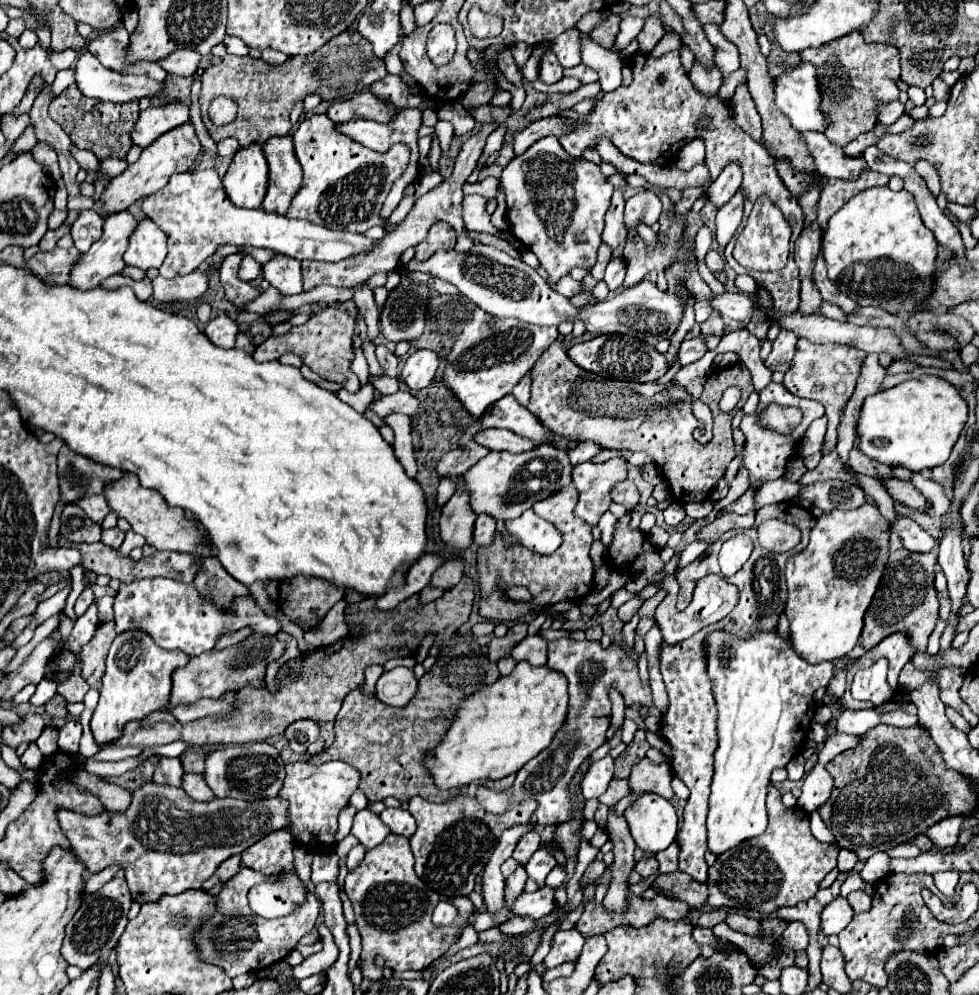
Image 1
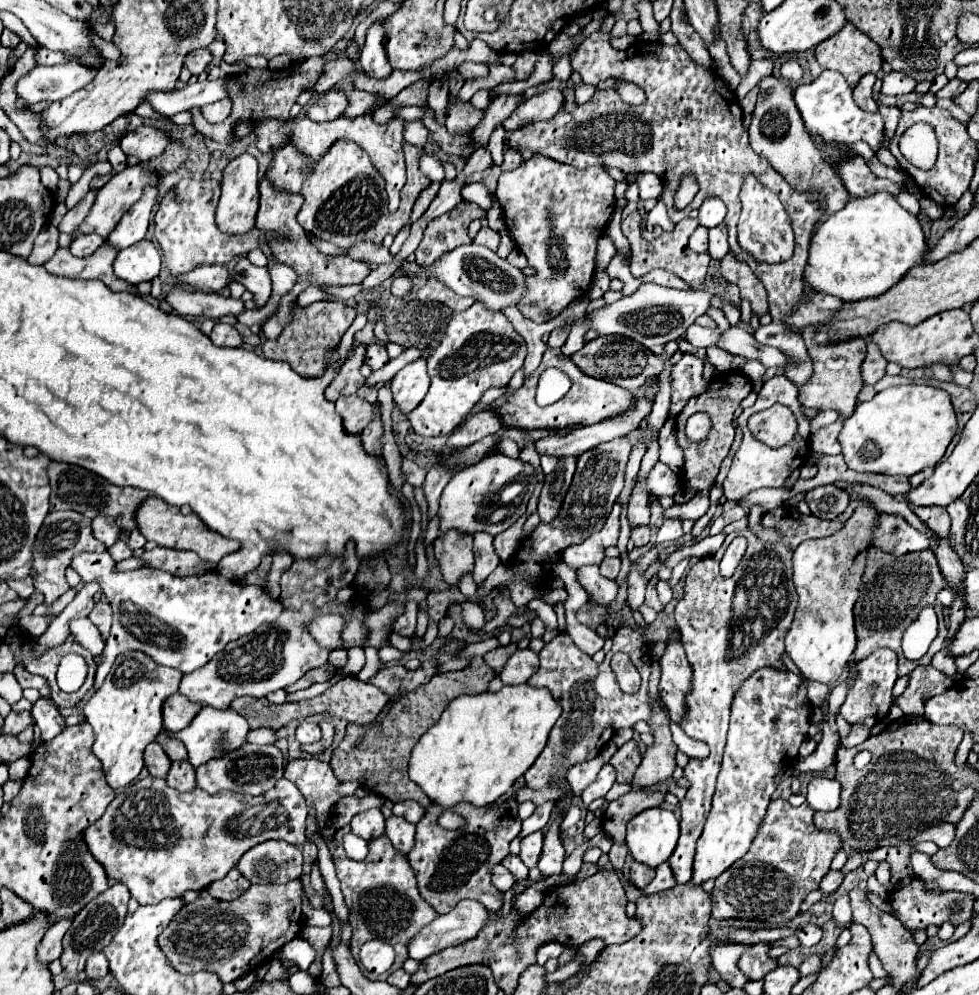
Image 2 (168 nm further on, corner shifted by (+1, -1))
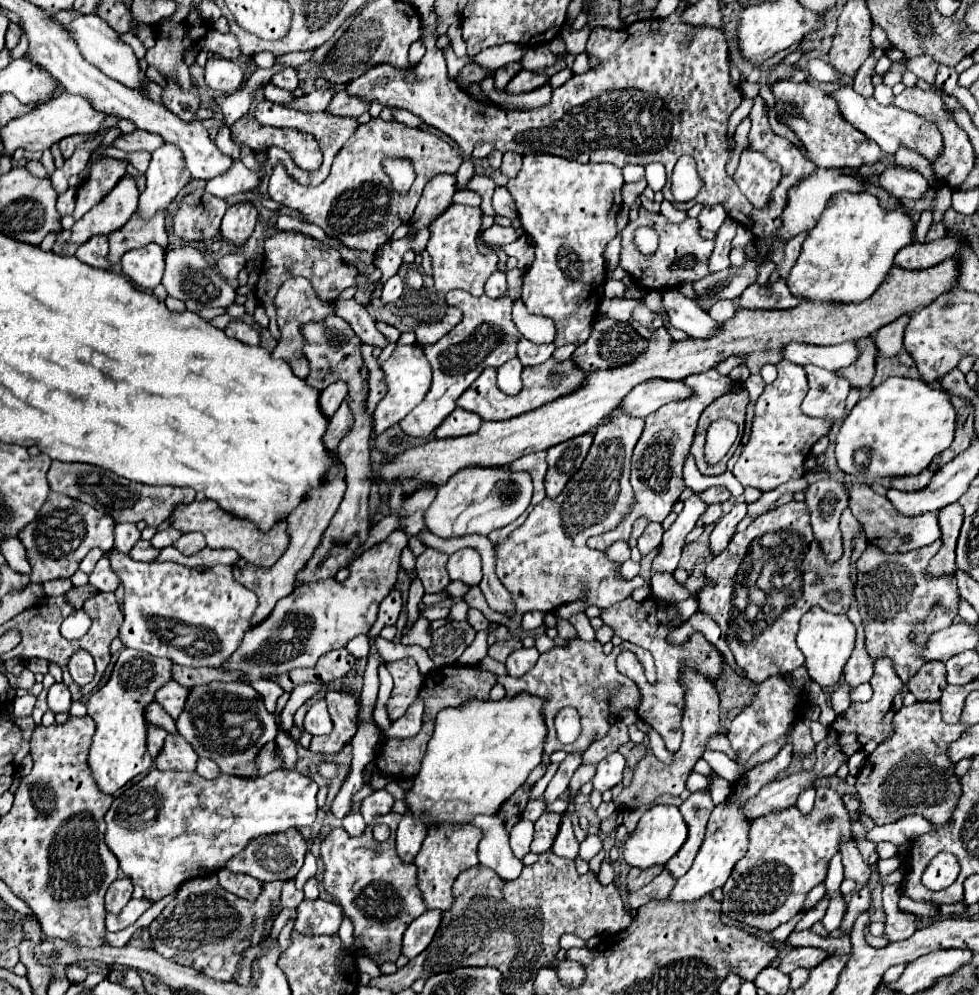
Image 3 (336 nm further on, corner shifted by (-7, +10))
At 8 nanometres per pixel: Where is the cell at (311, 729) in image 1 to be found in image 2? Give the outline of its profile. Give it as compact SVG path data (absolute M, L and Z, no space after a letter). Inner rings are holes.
M302 722L302 724L296 728L296 740L298 740L300 744L318 742L318 740L320 740L320 726L318 726L318 724L312 724L312 722Z

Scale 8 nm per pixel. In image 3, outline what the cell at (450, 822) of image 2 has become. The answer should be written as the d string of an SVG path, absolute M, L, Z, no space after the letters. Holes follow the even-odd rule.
M477 815L471 823L482 829L482 841L478 845L478 859L480 859L480 863L490 867L492 871L496 871L506 881L514 879L522 871L524 865L522 865L520 859L514 857L514 853L512 853L512 849L508 845L508 831L506 831L504 821L498 815Z

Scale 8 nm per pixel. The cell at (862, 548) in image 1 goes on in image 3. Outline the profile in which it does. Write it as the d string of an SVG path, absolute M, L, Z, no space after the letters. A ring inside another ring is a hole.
M820 607L810 609L802 617L800 631L796 637L796 643L806 657L804 667L808 669L810 679L816 681L820 687L832 687L838 683L842 669L844 669L846 661L850 659L850 653L854 649L854 641L856 641L856 627L848 621L848 617L826 613Z

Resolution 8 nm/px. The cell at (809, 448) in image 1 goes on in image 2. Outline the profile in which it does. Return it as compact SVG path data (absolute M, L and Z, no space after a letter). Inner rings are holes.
M818 412L818 416L810 422L810 428L824 428L832 422L836 422L840 416L836 412Z

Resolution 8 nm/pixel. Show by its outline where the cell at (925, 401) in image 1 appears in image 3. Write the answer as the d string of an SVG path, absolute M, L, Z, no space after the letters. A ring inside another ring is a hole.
M890 377L844 417L834 445L836 463L840 471L866 481L918 475L952 443L954 419L956 413L944 389L930 387L920 379Z

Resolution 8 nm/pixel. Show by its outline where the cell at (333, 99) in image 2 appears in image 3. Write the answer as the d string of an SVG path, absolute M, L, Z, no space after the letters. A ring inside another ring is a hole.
M316 89L312 93L306 93L302 97L296 97L294 101L282 103L282 105L290 105L294 109L302 109L306 113L314 113L314 111L326 111L330 99L332 99L332 93L328 89Z

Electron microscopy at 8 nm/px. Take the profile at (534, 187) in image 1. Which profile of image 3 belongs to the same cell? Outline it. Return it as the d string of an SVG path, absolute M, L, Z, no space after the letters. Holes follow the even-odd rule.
M526 155L520 173L508 181L508 191L516 201L518 217L524 231L534 241L536 259L524 275L522 301L534 315L544 315L554 321L556 337L554 345L562 347L566 343L580 345L590 337L592 323L598 315L598 305L602 301L606 263L604 247L616 237L616 213L622 207L620 189L624 185L622 171L610 163L588 163L568 161L556 155Z

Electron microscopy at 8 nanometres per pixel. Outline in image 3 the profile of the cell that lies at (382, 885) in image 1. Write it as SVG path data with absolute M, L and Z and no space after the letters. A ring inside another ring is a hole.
M372 825L366 827L362 837L350 837L342 827L332 827L320 843L320 859L324 861L324 889L342 903L342 909L354 923L354 935L362 939L370 959L376 963L396 961L400 957L402 935L406 927L424 913L424 899L416 887L416 865L404 865L400 861L396 855L396 835L392 833L386 841L378 843L372 837Z

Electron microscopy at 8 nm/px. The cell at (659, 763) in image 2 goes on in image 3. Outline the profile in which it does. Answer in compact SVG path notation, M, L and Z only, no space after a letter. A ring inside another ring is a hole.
M626 597L618 605L610 605L610 607L602 609L600 619L606 625L610 625L622 641L630 641L634 645L640 645L654 655L656 669L658 669L658 681L654 685L650 685L646 681L644 669L636 661L634 655L620 655L618 657L618 671L622 675L634 679L638 689L642 691L642 705L638 705L638 709L636 709L638 717L662 735L662 739L666 743L666 749L670 753L676 753L680 749L680 743L682 743L682 727L680 727L682 705L684 705L684 689L682 689L682 683L680 683L682 673L684 673L684 669L694 669L694 671L704 673L704 677L710 679L710 683L716 683L722 675L722 657L720 657L718 649L702 633L694 633L682 645L672 645L668 641L668 633L670 633L672 627L682 625L684 619L678 617L678 609L674 605L652 599L652 597L648 597L640 603L634 601L632 597Z

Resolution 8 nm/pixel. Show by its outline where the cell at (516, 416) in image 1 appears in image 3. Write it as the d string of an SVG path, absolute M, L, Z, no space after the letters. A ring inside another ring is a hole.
M454 409L454 413L442 421L442 425L434 431L436 439L450 439L450 437L460 437L460 435L470 435L478 431L482 425L482 419L470 411Z

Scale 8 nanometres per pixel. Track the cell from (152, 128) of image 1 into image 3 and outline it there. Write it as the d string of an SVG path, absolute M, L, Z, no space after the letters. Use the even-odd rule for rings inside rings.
M136 129L132 133L120 135L112 145L122 149L122 151L148 151L148 153L154 153L158 147L164 145L164 139L154 135L154 133L146 133L146 131Z

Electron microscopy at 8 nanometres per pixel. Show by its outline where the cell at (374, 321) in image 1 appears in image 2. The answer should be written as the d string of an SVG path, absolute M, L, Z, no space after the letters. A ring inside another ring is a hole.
M358 344L354 346L352 356L344 362L340 374L332 380L332 384L326 388L326 398L328 400L336 400L338 396L348 396L348 394L356 394L356 390L365 384L365 378L360 374L360 366L364 364L366 358L366 344Z

